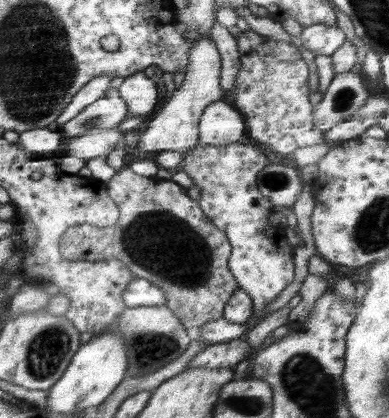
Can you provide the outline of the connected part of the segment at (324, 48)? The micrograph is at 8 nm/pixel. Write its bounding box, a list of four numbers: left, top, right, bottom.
[298,24,347,56]

